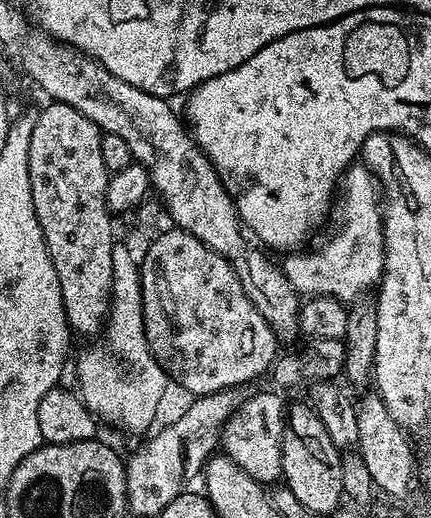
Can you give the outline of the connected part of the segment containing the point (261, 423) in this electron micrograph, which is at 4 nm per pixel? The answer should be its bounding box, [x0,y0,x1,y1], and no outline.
[220,391,286,485]

